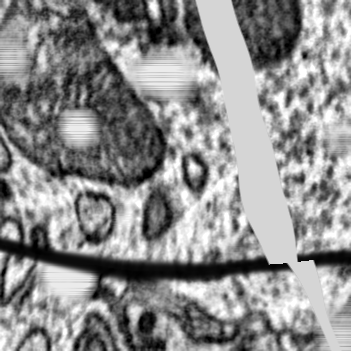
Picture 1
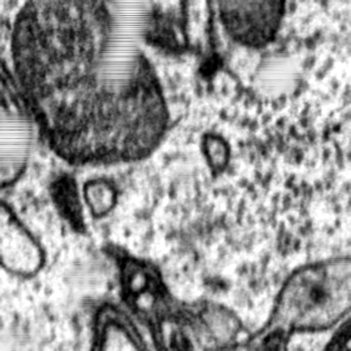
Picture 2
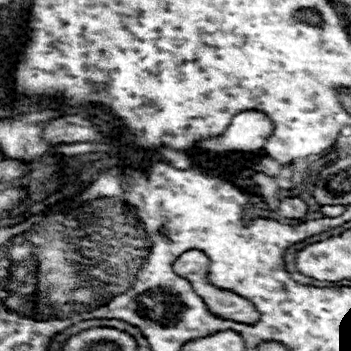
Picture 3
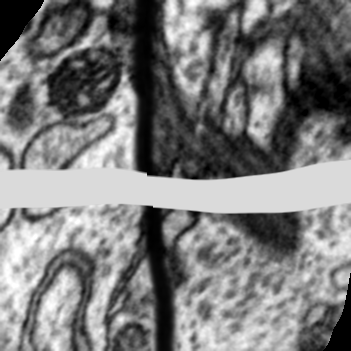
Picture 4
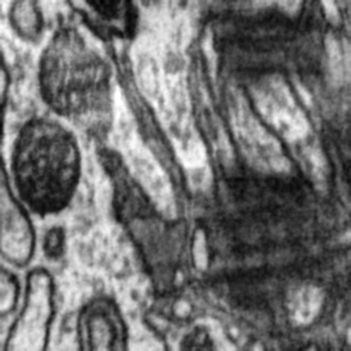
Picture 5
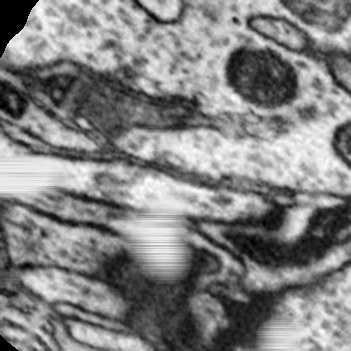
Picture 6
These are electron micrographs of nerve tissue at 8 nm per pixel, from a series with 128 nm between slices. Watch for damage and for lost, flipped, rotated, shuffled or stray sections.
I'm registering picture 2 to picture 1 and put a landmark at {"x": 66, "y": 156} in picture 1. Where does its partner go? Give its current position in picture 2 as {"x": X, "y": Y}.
{"x": 88, "y": 135}

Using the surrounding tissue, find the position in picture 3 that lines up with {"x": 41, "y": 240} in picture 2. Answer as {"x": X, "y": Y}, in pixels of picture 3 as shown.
{"x": 225, "y": 316}

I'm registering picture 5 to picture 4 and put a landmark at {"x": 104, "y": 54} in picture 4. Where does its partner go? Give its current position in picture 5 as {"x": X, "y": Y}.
{"x": 45, "y": 133}

